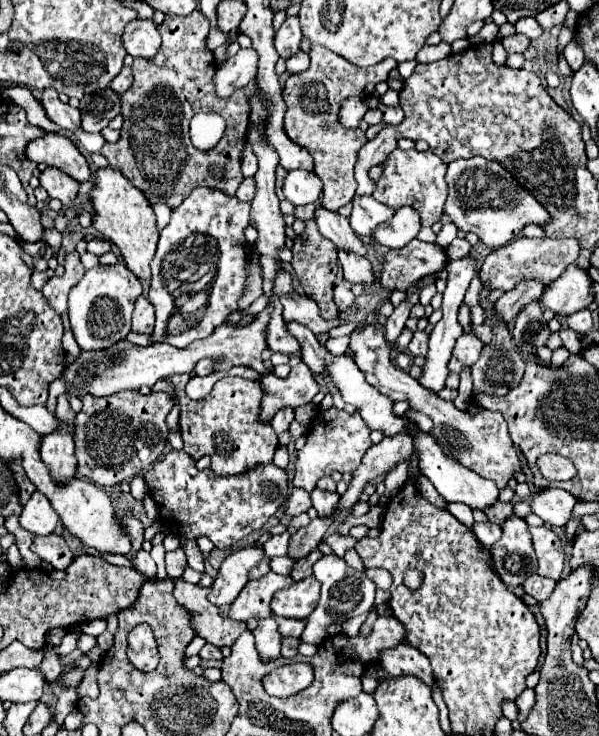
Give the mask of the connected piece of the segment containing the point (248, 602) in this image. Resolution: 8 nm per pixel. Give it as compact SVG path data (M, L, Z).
M268 573L262 579L256 581L248 581L248 585L240 591L240 595L236 597L236 601L230 605L230 619L236 621L248 621L248 619L264 619L270 617L270 601L272 595L278 589L290 587L294 581L290 577L278 575L278 573Z

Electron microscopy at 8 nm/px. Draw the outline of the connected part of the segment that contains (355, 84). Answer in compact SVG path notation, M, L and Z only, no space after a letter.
M320 45L310 47L310 67L302 73L290 75L284 83L282 97L286 103L284 131L300 147L308 149L314 159L314 173L322 179L322 207L328 211L338 211L342 205L350 203L356 193L354 163L360 147L366 143L364 131L344 129L338 123L338 109L346 97L370 97L374 87L388 79L388 73L398 63L394 59L384 59L374 67L360 69L346 61L344 57L324 49Z

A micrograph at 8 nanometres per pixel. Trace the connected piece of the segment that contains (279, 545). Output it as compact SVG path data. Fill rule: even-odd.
M288 531L270 537L270 539L264 543L264 553L266 553L266 557L286 555L286 553L288 553L288 541L290 541L290 533L288 533Z

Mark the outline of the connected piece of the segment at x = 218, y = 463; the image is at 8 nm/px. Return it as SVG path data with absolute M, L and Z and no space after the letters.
M190 375L166 377L176 390L180 403L180 433L184 439L184 451L192 459L208 455L212 459L210 469L220 475L244 475L258 463L272 463L274 451L278 447L278 437L272 433L270 423L260 421L260 401L262 387L258 381L244 377L224 377L214 383L212 391L200 399L192 401L185 393L185 384Z

